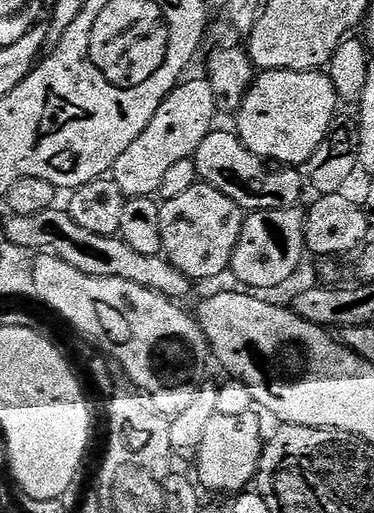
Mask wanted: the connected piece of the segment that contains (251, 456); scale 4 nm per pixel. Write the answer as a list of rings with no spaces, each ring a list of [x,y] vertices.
[[[251,411],[246,414],[216,414],[210,418],[206,435],[202,437],[202,450],[198,450],[194,461],[194,476],[201,489],[239,494],[255,481],[266,443],[266,432],[260,429],[256,415],[255,411]]]

